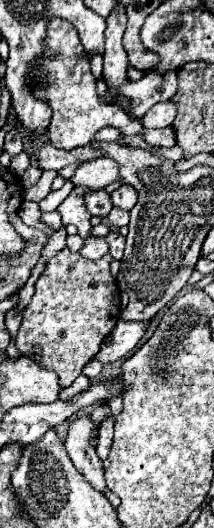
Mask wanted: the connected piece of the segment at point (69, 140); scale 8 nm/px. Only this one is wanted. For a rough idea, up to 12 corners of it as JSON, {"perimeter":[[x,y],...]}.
{"perimeter":[[52,18],[46,58],[30,72],[52,108],[48,138],[72,150],[114,126],[154,146],[174,128],[102,104],[76,28]]}

